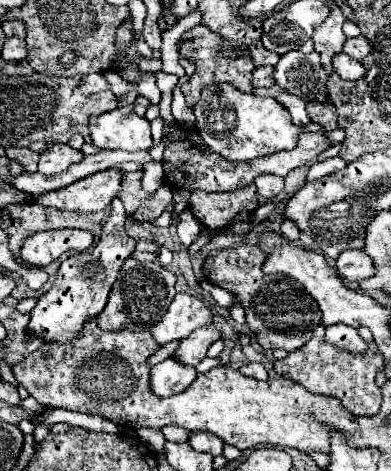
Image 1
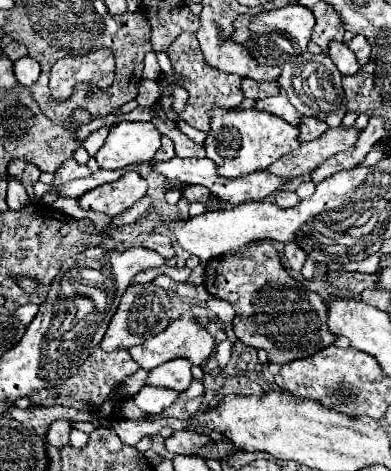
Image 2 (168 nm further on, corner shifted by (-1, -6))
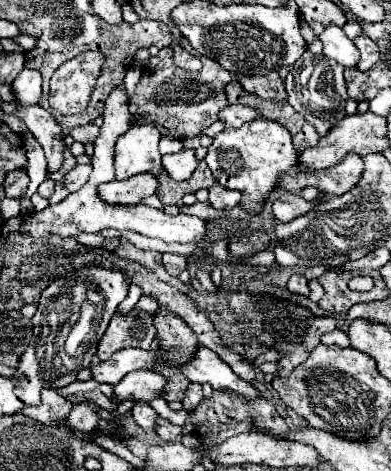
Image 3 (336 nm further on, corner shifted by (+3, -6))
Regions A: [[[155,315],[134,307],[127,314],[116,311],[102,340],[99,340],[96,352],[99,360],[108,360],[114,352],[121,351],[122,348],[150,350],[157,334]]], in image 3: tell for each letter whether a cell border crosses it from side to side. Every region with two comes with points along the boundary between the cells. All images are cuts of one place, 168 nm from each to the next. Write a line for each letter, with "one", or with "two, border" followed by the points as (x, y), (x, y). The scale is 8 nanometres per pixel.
A: one

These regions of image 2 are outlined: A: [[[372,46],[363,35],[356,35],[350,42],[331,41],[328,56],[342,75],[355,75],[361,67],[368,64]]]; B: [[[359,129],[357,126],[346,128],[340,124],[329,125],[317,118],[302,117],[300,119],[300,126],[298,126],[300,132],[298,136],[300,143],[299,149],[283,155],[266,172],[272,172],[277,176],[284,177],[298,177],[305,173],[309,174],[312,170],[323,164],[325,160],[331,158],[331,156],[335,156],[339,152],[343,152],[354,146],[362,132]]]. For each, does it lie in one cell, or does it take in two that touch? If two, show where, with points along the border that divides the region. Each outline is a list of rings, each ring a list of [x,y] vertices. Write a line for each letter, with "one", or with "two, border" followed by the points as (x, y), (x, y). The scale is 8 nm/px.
A: two, border (346, 42), (346, 45), (354, 53), (356, 60), (362, 66)
B: two, border (330, 125), (317, 138), (300, 143)

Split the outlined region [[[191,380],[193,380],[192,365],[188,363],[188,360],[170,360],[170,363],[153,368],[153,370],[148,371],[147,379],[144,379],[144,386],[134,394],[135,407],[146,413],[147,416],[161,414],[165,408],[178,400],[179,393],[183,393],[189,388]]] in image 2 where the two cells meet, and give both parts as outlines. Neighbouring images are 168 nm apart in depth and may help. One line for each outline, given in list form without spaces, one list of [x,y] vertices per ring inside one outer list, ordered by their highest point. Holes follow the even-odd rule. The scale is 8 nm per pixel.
[[[175,359],[148,371],[144,385],[148,387],[167,388],[168,391],[183,393],[191,384],[192,365],[188,360]]]
[[[142,386],[139,392],[134,394],[135,407],[146,415],[161,414],[165,408],[178,400],[180,394],[168,391],[167,388]]]

